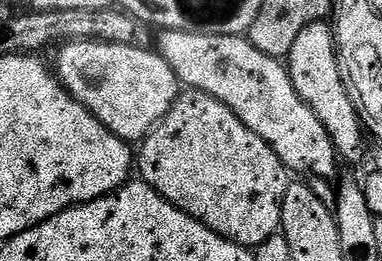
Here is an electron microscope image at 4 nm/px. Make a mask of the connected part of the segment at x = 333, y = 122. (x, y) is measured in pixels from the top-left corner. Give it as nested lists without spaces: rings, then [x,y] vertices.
[[[321,20],[305,26],[297,42],[293,42],[293,50],[289,50],[285,63],[297,94],[310,106],[313,114],[321,118],[329,138],[335,143],[335,151],[344,161],[361,159],[365,129],[363,121],[355,112],[355,102],[349,98],[341,78],[339,53],[335,51],[334,27]]]

